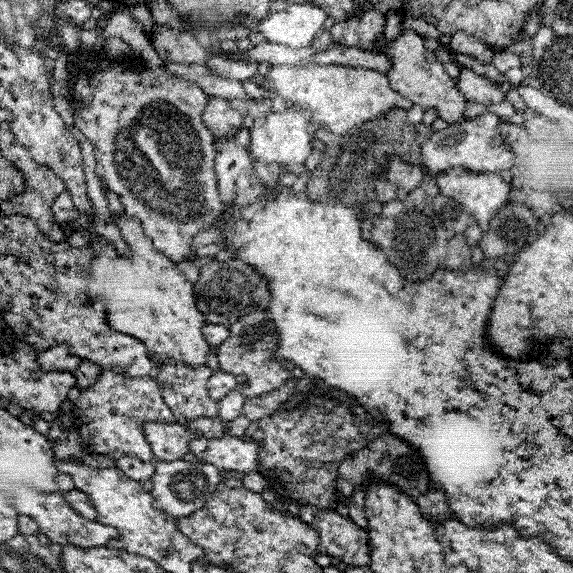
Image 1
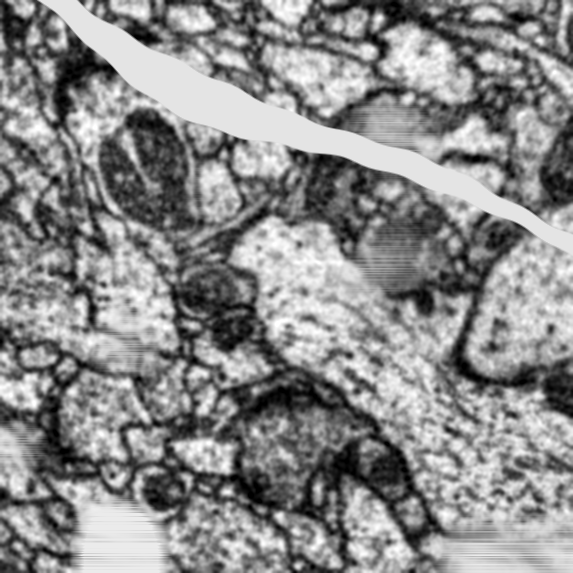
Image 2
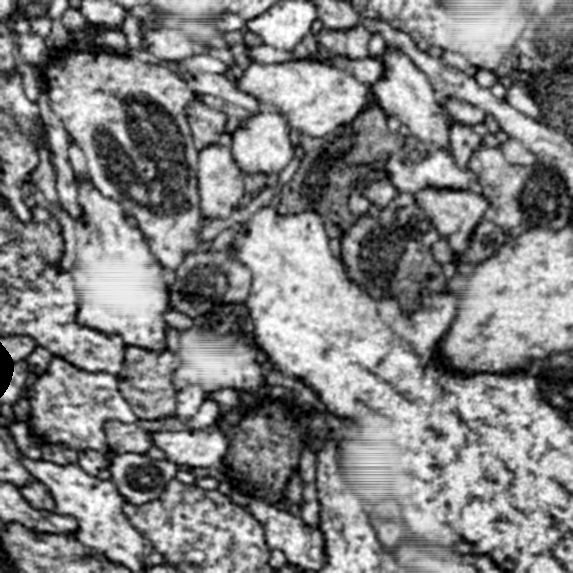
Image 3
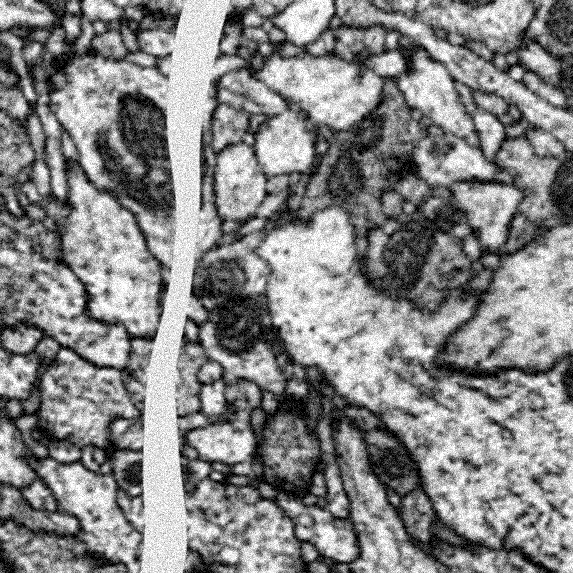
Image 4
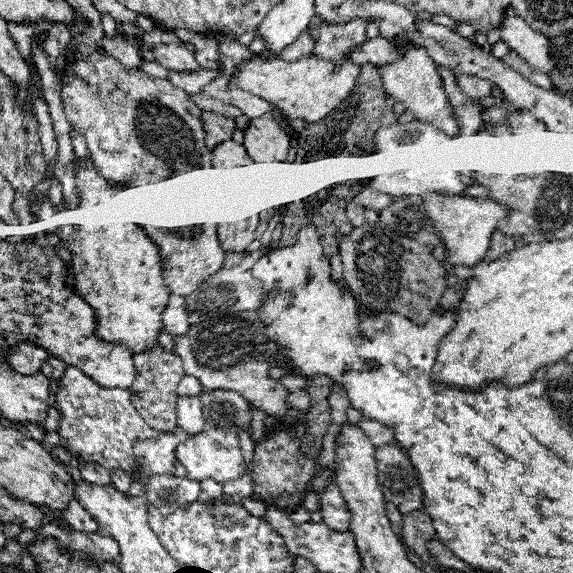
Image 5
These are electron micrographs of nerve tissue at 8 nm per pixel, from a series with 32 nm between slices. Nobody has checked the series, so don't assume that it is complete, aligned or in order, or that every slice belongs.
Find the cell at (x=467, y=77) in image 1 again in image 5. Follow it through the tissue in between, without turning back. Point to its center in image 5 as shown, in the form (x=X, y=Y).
(x=475, y=87)

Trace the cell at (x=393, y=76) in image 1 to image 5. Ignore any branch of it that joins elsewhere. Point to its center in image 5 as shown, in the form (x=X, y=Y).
(x=414, y=78)

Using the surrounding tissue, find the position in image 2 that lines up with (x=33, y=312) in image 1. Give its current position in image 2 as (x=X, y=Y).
(x=16, y=308)

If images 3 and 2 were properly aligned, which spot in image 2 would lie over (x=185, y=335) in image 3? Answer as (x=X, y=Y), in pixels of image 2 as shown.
(x=196, y=335)

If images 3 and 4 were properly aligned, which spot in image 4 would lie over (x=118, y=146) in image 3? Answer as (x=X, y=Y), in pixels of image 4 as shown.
(x=112, y=143)

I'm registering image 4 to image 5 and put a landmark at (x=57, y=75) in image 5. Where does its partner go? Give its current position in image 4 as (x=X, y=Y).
(x=48, y=83)

